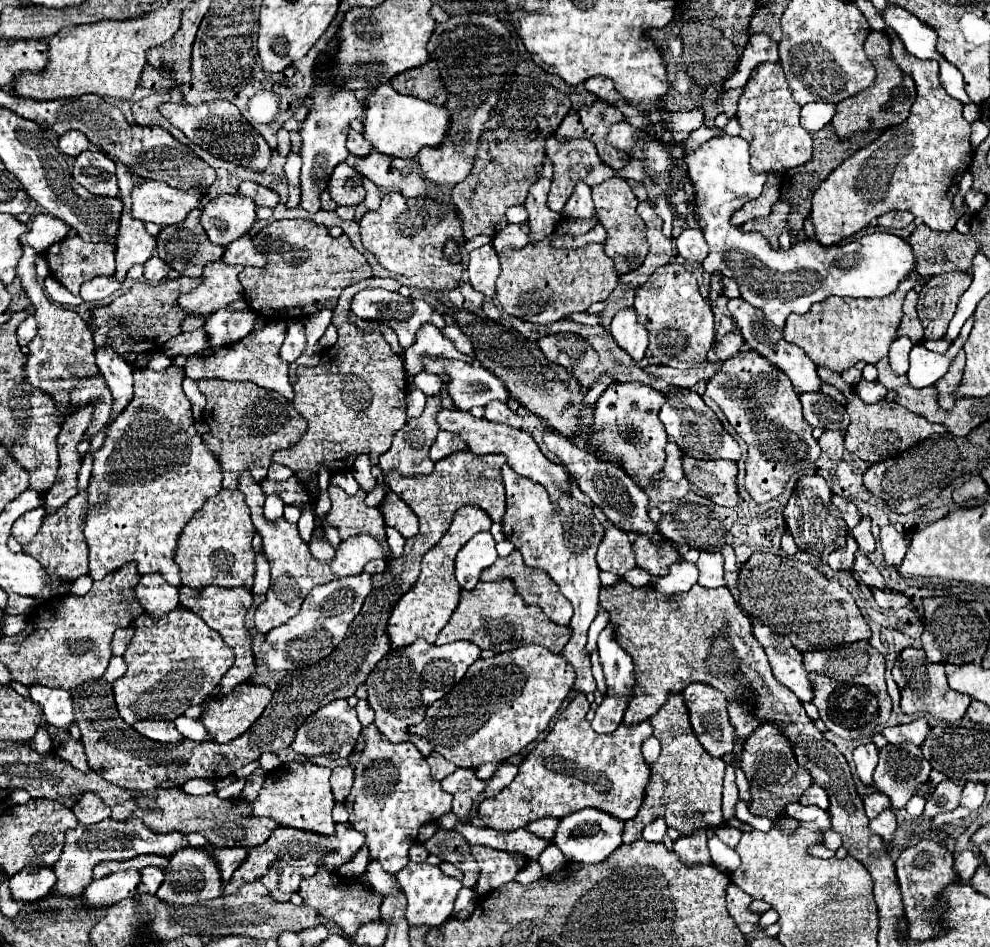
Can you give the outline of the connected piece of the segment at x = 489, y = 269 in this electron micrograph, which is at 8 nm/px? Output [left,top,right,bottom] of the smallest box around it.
[467,243,501,321]

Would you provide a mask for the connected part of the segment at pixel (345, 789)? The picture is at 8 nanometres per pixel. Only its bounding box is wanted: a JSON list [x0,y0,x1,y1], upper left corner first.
[331,767,353,803]

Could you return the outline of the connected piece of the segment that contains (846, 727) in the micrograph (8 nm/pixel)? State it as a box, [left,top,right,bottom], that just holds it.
[803,641,891,741]

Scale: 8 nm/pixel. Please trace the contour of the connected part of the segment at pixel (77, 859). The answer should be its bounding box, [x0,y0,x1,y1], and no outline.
[51,819,187,897]

